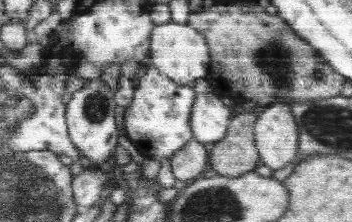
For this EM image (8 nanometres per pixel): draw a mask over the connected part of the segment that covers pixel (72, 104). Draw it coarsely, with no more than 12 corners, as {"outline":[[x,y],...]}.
{"outline":[[100,77],[65,105],[72,144],[104,164],[118,146],[117,101]]}

